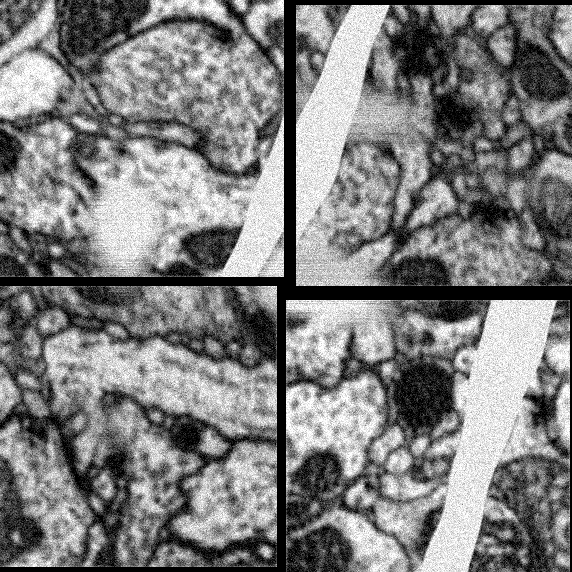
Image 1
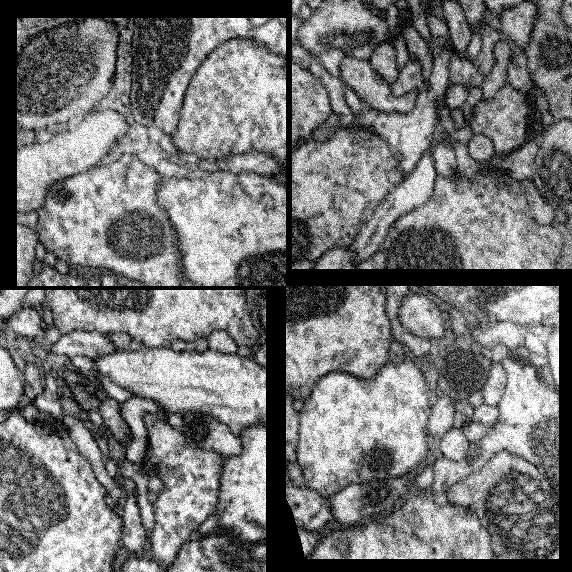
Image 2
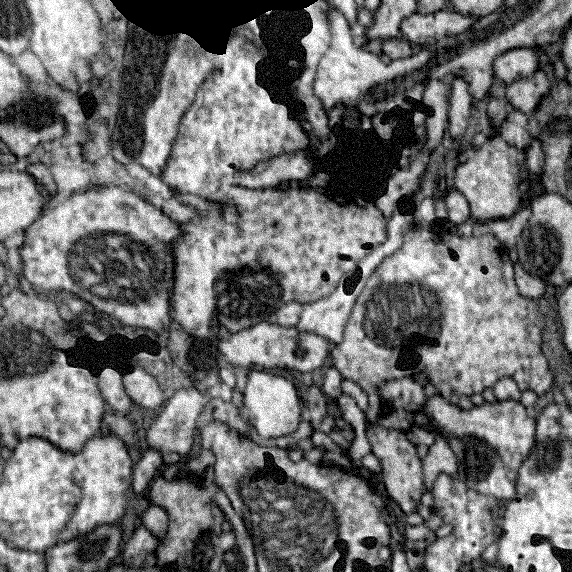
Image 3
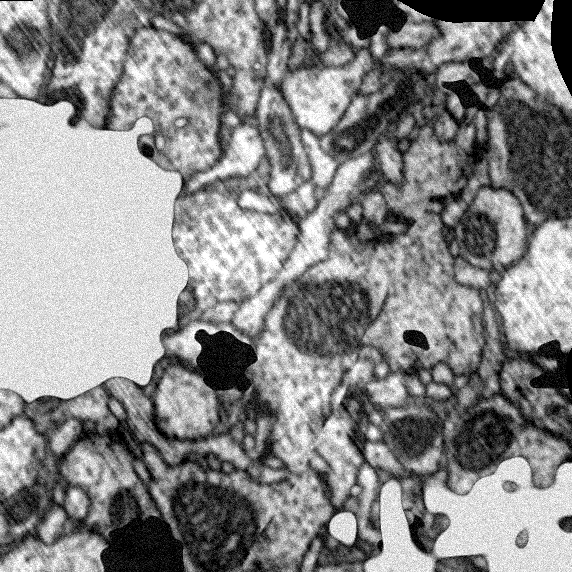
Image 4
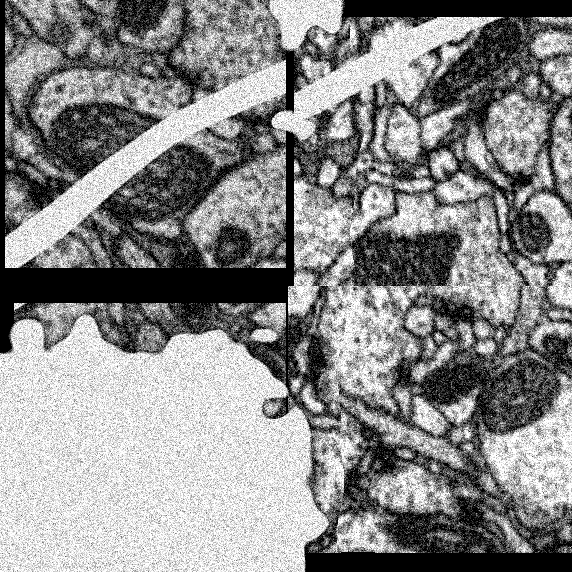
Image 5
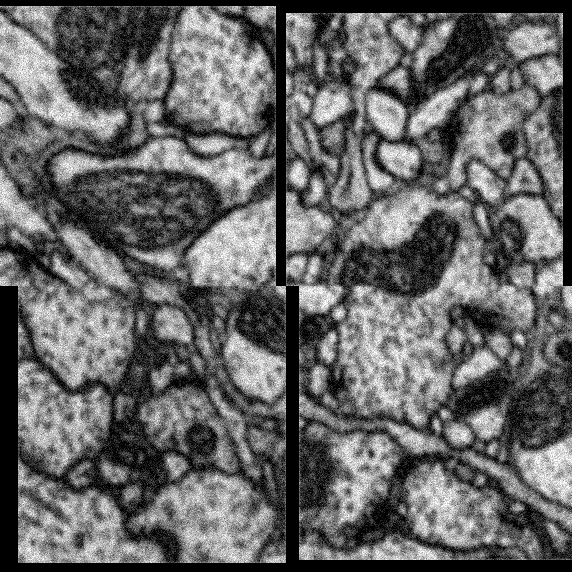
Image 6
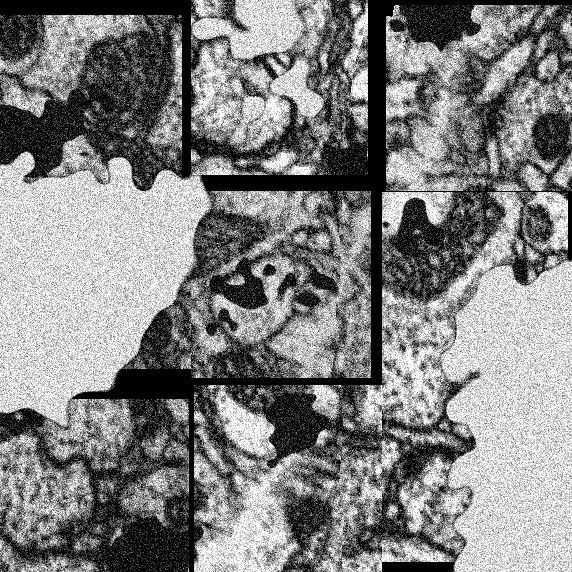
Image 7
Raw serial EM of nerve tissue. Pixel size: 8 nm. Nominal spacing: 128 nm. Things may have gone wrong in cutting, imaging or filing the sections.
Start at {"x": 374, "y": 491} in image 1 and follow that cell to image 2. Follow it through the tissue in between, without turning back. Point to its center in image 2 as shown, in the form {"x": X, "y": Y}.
{"x": 425, "y": 480}

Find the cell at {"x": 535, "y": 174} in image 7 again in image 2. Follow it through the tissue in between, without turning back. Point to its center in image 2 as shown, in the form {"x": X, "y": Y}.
{"x": 460, "y": 30}

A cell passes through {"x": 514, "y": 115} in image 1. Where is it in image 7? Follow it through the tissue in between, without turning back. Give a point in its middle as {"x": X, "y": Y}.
{"x": 549, "y": 68}

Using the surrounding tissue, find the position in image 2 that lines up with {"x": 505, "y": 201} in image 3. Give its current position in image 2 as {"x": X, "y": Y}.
{"x": 517, "y": 133}

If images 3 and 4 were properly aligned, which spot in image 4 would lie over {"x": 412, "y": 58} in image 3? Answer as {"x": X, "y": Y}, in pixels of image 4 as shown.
{"x": 341, "y": 65}

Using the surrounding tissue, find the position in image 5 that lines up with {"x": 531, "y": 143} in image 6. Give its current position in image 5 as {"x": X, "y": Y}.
{"x": 558, "y": 146}

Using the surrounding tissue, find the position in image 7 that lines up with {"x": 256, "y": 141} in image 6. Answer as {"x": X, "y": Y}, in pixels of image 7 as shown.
{"x": 264, "y": 168}

